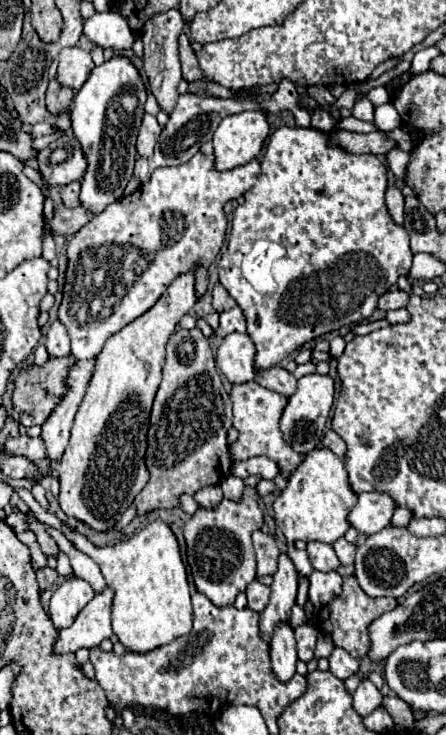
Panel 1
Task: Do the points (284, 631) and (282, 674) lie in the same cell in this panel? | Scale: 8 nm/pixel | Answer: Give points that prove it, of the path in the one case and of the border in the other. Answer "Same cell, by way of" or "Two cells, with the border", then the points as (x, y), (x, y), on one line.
Same cell, by way of (278, 642), (285, 667)

